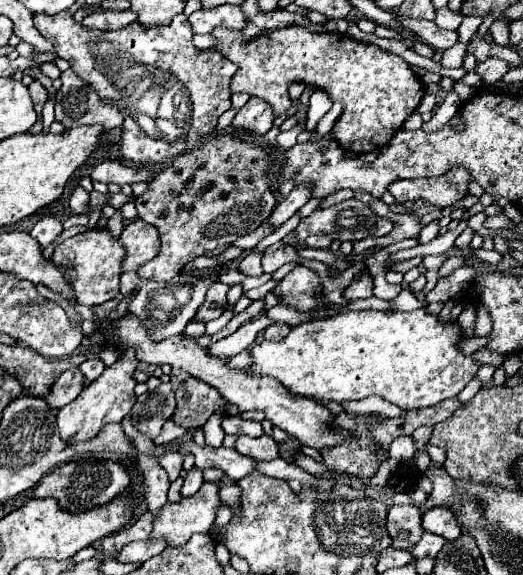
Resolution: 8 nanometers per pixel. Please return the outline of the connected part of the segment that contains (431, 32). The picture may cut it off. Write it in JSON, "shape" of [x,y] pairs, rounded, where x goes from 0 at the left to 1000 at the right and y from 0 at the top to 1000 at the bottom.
{"shape":[[[763,30],[763,37],[797,68],[813,71],[816,78],[824,78],[828,85],[839,85],[839,89],[851,89],[851,85],[866,82],[874,75],[874,68],[878,68],[874,54],[843,50],[843,47],[832,43],[832,37],[797,37],[797,33],[778,33],[778,30]]]}

